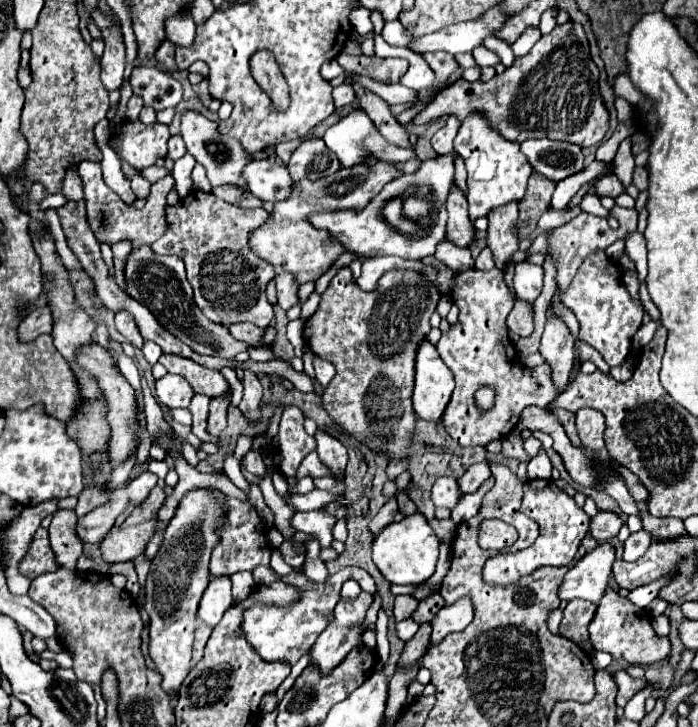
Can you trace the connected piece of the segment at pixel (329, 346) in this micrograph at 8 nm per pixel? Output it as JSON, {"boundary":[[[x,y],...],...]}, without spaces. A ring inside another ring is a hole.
{"boundary":[[[343,266],[343,268],[337,270],[337,274],[333,276],[333,280],[329,282],[329,288],[327,288],[325,294],[321,296],[321,302],[319,302],[317,312],[305,322],[305,342],[307,342],[307,346],[311,348],[311,352],[313,352],[315,356],[319,356],[319,358],[329,360],[329,362],[337,368],[335,378],[331,380],[331,384],[327,386],[325,394],[323,394],[323,406],[325,406],[325,410],[329,412],[329,416],[331,416],[341,428],[345,428],[347,432],[351,432],[357,440],[365,442],[369,448],[389,450],[389,452],[395,456],[391,464],[399,462],[399,460],[405,456],[405,446],[411,444],[411,438],[409,438],[409,436],[411,436],[413,426],[415,426],[415,412],[413,412],[413,404],[411,404],[413,374],[415,374],[415,370],[413,370],[413,368],[415,368],[415,350],[417,350],[417,344],[419,344],[419,342],[429,334],[429,330],[431,330],[431,326],[429,326],[429,316],[435,312],[435,306],[437,306],[437,302],[439,302],[439,296],[441,296],[441,294],[437,292],[437,288],[435,288],[431,282],[427,282],[421,274],[413,272],[413,270],[391,270],[391,272],[385,272],[385,274],[379,278],[379,284],[377,284],[375,292],[363,292],[363,290],[357,286],[357,282],[353,280],[353,272],[349,270],[349,266]]]}

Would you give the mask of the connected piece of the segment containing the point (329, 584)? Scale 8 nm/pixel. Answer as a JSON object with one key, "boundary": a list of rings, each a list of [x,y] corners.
{"boundary":[[[356,566],[346,567],[339,572],[330,575],[325,584],[315,584],[307,580],[299,570],[289,572],[281,580],[285,584],[293,584],[301,590],[301,600],[287,608],[277,606],[265,606],[265,604],[253,604],[245,616],[243,616],[243,630],[247,640],[255,646],[255,650],[265,660],[285,660],[289,664],[295,664],[317,640],[317,636],[327,628],[327,624],[333,620],[333,606],[340,600],[341,584],[349,579],[359,582],[363,591],[372,596],[377,593],[377,586],[373,578],[362,568]]]}

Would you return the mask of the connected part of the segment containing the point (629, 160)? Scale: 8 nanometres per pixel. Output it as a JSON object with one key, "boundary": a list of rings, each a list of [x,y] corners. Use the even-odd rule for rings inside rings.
{"boundary":[[[631,138],[621,142],[621,146],[617,150],[617,156],[613,160],[613,166],[615,166],[613,174],[619,176],[619,182],[623,184],[623,188],[629,188],[631,178],[633,178],[633,168],[635,168],[633,154],[631,154]]]}

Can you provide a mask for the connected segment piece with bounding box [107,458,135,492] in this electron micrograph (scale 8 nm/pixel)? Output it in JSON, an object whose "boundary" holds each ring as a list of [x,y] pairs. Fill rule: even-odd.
{"boundary":[[[135,458],[125,460],[125,464],[115,466],[115,470],[113,470],[111,478],[109,478],[109,484],[107,484],[107,492],[113,492],[117,486],[121,486],[125,482],[125,478],[129,478],[129,472],[133,468],[133,462],[135,462]]]}

